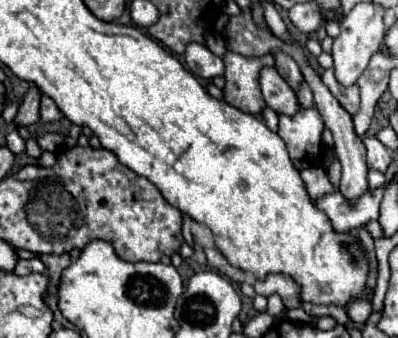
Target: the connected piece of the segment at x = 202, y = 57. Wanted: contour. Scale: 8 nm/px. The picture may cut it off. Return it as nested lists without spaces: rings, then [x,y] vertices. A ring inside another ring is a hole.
[[[191,42],[187,46],[187,52],[185,52],[185,62],[187,62],[187,68],[199,76],[199,78],[205,78],[205,80],[211,80],[215,76],[223,76],[225,72],[225,64],[219,56],[215,56],[213,52],[209,52],[207,46],[203,44],[197,44],[197,42]]]

